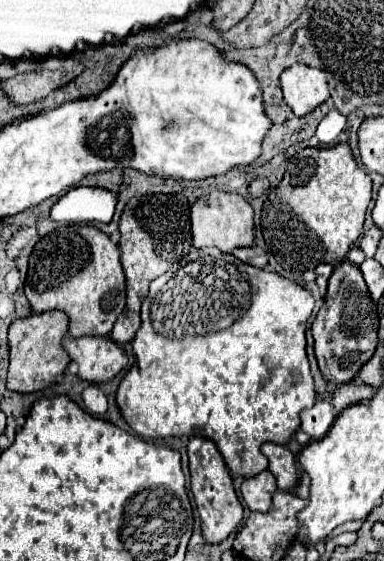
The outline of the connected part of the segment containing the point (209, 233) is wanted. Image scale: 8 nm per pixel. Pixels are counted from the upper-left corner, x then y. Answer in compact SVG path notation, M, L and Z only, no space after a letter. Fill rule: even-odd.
M225 191L205 193L191 205L191 233L193 233L193 245L197 249L217 247L223 253L231 253L237 247L249 247L253 245L255 239L253 209L237 193L225 193Z

